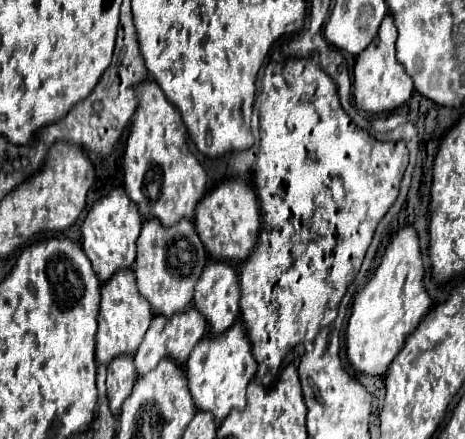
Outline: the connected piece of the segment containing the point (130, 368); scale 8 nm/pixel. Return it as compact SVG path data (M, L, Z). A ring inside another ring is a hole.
M122 354L108 364L108 376L106 376L106 394L110 402L110 410L114 416L120 414L122 402L130 396L130 390L136 380L136 368L134 358L128 354Z

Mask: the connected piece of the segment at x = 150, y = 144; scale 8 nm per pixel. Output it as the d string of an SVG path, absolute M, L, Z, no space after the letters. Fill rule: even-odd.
M154 80L140 82L134 88L138 108L130 122L124 148L124 190L142 210L144 218L156 218L162 226L172 226L178 218L192 218L198 200L206 192L206 172L188 150L186 128L178 118L178 110L164 98Z

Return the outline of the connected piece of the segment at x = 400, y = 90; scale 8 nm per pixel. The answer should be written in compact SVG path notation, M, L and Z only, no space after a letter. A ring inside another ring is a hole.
M386 14L374 42L370 42L362 50L362 54L358 54L356 64L354 64L354 98L362 110L368 110L368 112L394 110L394 108L402 106L414 90L410 76L406 74L404 66L394 56L394 42L396 42L394 16Z

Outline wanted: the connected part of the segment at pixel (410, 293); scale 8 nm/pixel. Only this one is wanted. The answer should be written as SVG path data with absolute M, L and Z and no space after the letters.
M408 224L390 238L374 276L354 298L352 314L346 326L346 352L350 364L358 372L382 376L402 348L404 338L414 330L414 326L418 326L430 306L432 300L424 288L420 238L416 228Z

